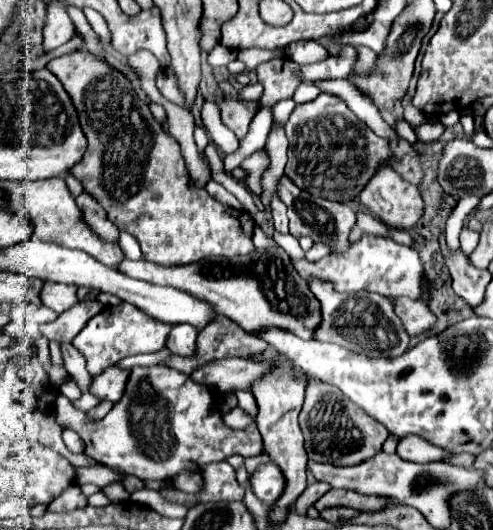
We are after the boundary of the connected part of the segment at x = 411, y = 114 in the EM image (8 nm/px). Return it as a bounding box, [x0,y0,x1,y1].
[402,92,440,126]

